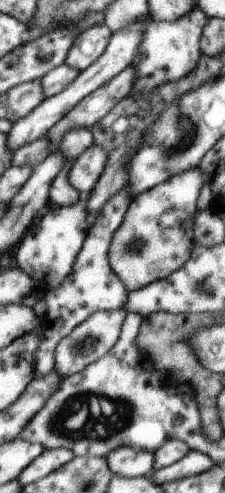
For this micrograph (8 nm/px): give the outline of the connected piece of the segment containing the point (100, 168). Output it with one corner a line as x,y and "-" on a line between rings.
91,145
71,167
68,179
82,195
88,194
101,178
108,160
108,152
99,145

